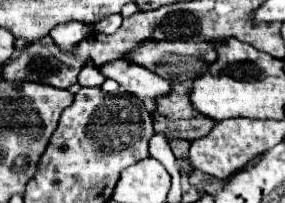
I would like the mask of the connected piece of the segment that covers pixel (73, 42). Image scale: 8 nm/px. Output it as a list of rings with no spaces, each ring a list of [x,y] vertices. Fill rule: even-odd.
[[[64,23],[60,27],[54,27],[50,31],[50,37],[54,39],[56,47],[64,53],[74,51],[78,41],[82,40],[88,35],[92,34],[92,27],[90,25],[82,25],[82,23]]]

